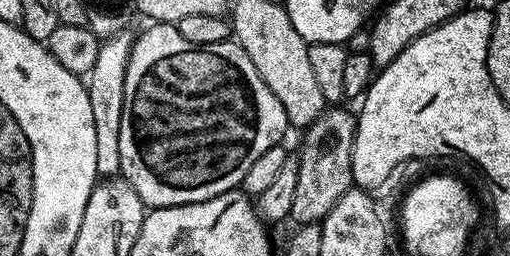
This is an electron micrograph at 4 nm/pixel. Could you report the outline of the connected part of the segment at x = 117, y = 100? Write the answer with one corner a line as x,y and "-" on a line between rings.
122,30
99,44
96,63
86,77
87,91
92,108
93,124
96,128
96,167
99,178
115,178
121,174
120,165
120,117
123,116
124,77
127,73
128,57
133,47
133,34

